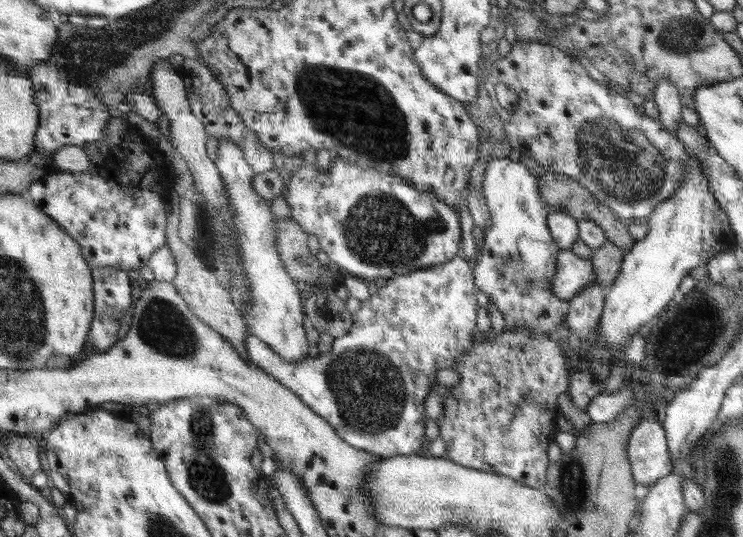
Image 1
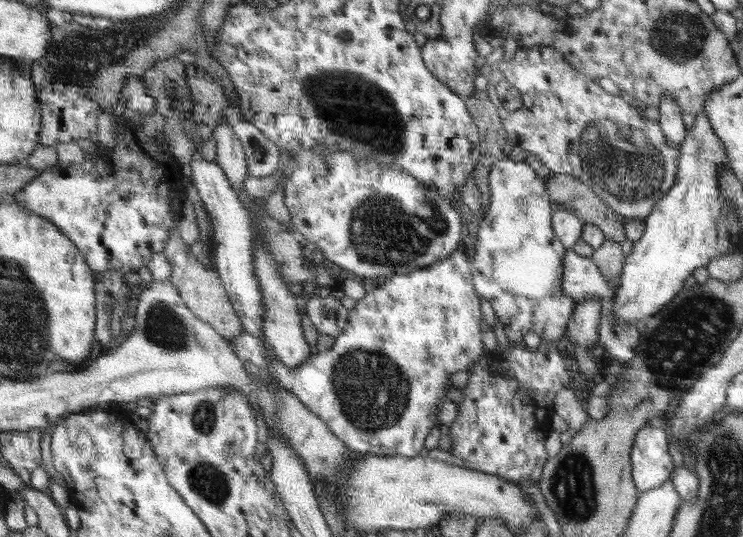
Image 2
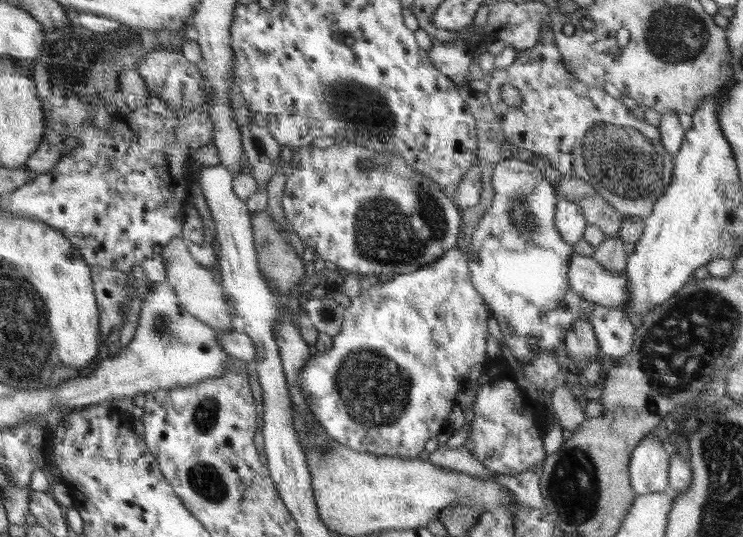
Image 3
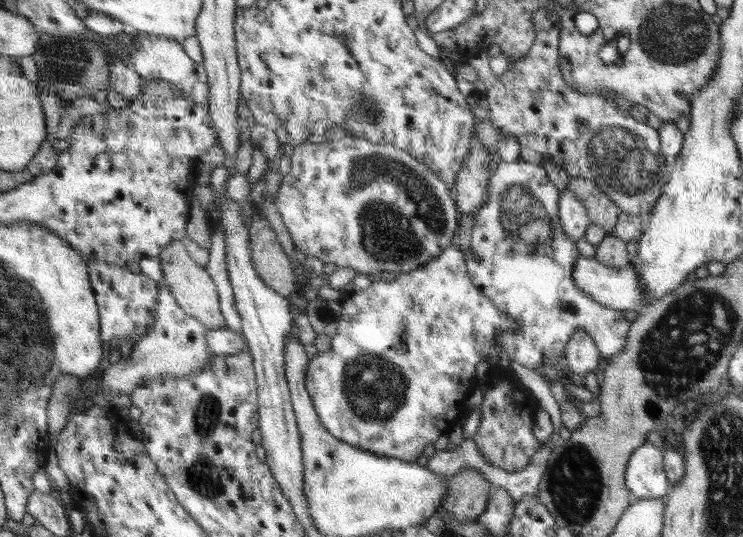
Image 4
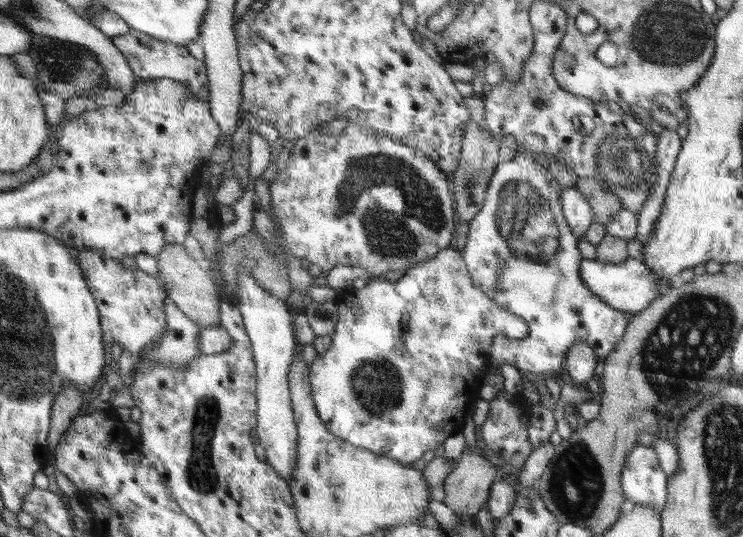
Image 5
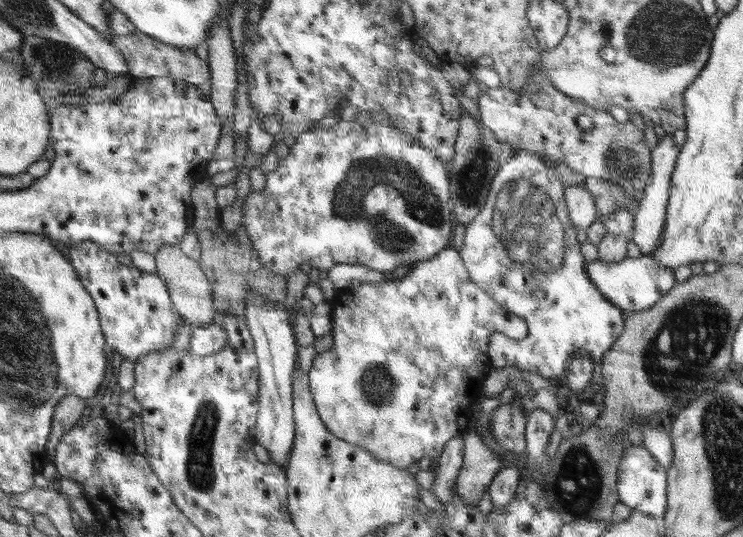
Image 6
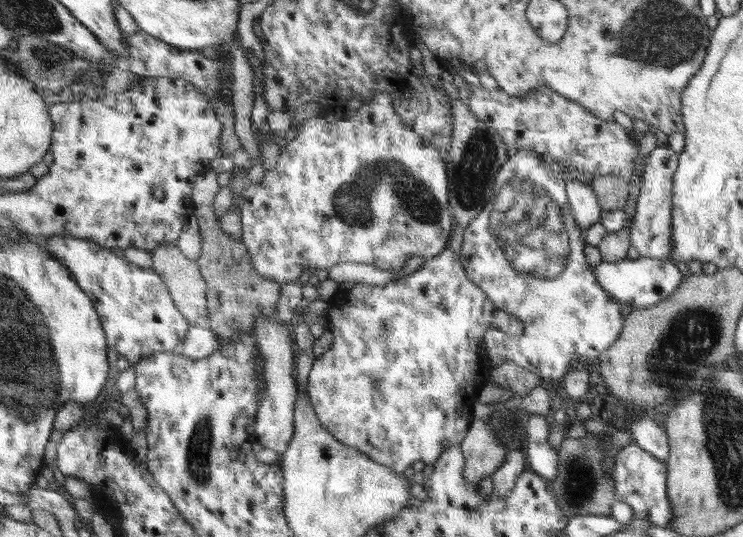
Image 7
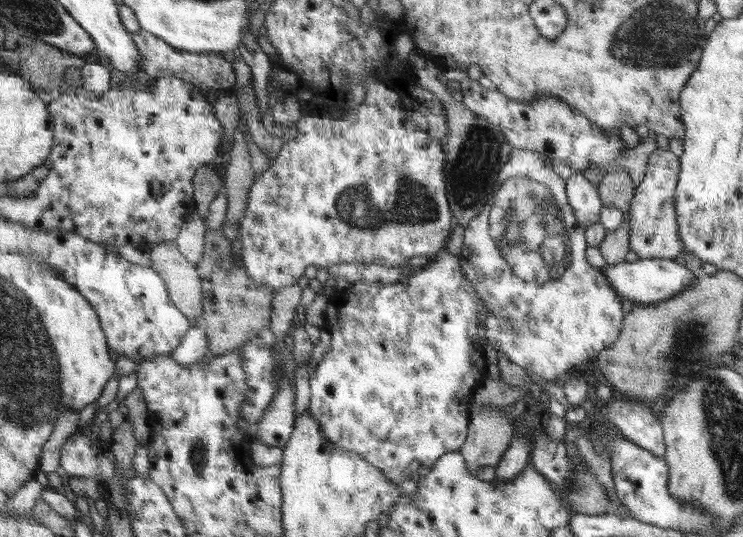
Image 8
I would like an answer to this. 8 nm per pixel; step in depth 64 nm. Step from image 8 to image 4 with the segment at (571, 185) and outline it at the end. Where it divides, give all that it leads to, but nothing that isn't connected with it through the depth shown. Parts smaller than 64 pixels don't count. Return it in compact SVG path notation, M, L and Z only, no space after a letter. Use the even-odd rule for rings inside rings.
M563 189L559 198L559 216L565 234L577 242L585 236L585 231L591 226L588 209L582 205L574 191Z

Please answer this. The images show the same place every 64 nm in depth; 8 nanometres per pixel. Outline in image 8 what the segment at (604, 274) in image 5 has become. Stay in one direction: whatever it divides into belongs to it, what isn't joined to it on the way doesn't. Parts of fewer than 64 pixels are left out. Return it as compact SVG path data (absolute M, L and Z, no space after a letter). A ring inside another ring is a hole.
M644 258L635 262L624 261L615 265L607 264L602 268L602 273L608 277L610 285L616 289L616 293L624 295L629 306L634 304L656 303L686 290L696 279L697 274L688 267L678 264L674 259Z

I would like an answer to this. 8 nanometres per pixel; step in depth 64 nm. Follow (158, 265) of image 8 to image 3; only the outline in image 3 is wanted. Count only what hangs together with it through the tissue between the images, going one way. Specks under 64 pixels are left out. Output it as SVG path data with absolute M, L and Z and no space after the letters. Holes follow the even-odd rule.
M182 238L172 240L159 254L166 268L166 281L175 290L183 307L202 322L208 323L216 332L230 333L238 329L228 312L228 302L224 298L223 287L216 279L215 272L203 264L196 262L190 253L190 247Z

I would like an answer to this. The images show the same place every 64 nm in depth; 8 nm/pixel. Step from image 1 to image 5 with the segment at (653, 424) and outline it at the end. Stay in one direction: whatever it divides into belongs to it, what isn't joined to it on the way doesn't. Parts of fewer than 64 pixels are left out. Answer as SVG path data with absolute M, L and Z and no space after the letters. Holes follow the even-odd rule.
M636 445L622 472L624 496L630 505L644 504L661 511L667 502L668 475L652 447Z

